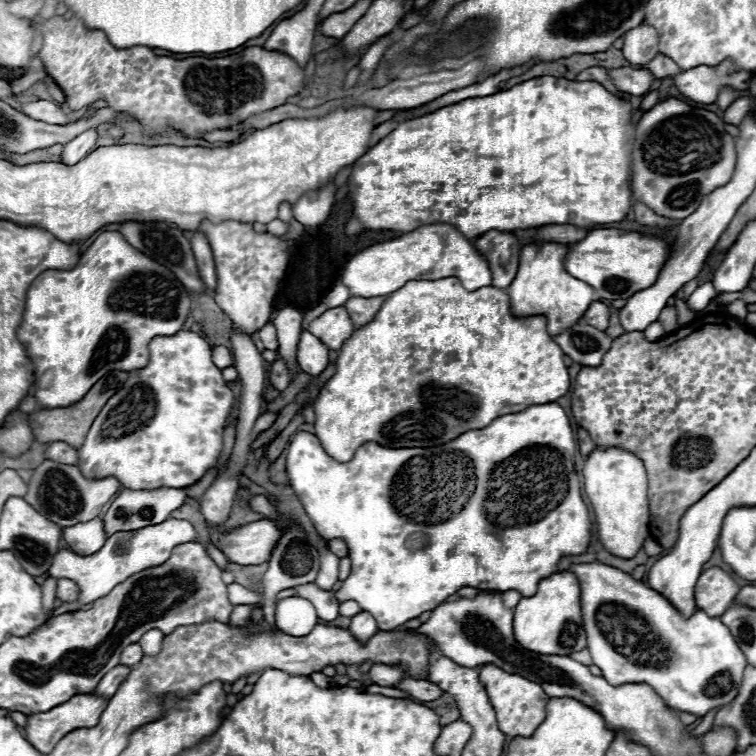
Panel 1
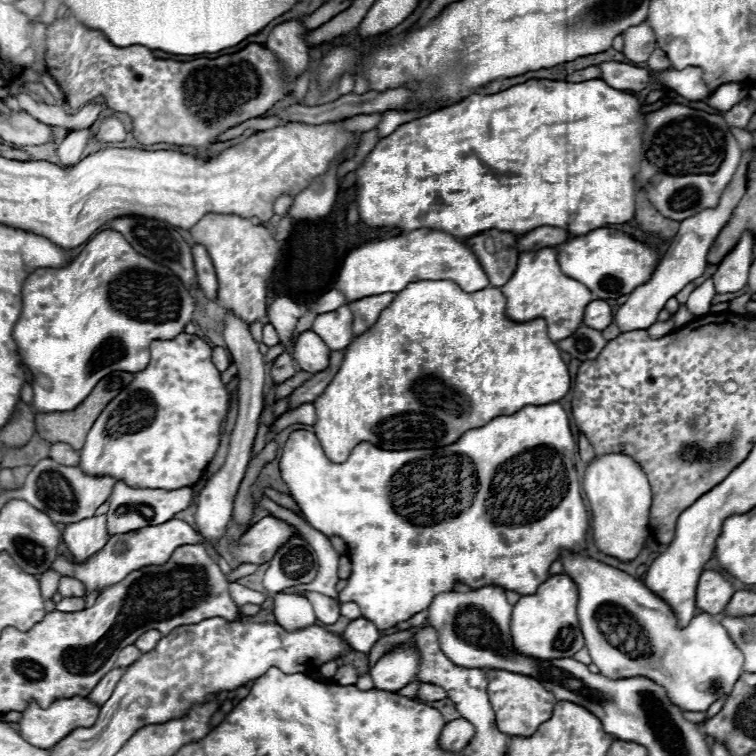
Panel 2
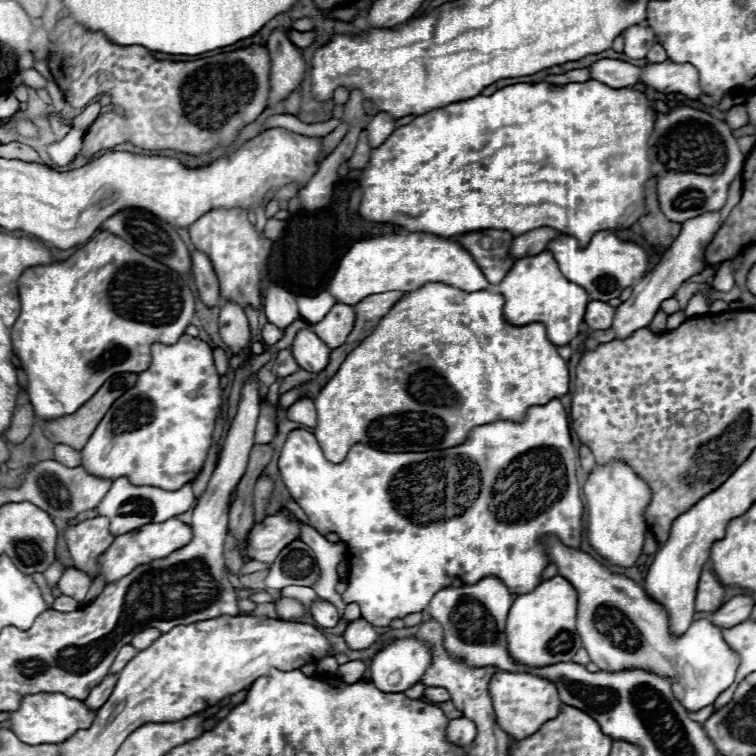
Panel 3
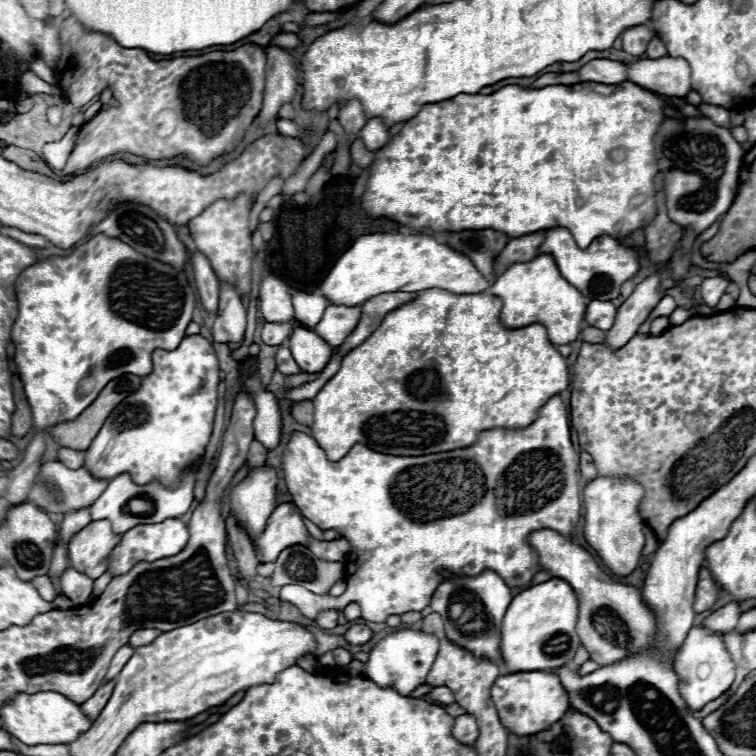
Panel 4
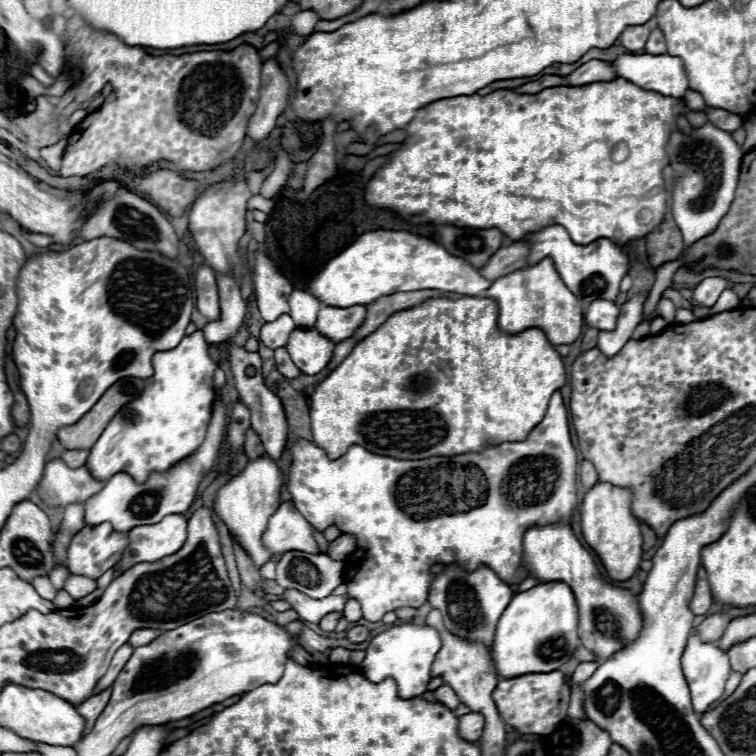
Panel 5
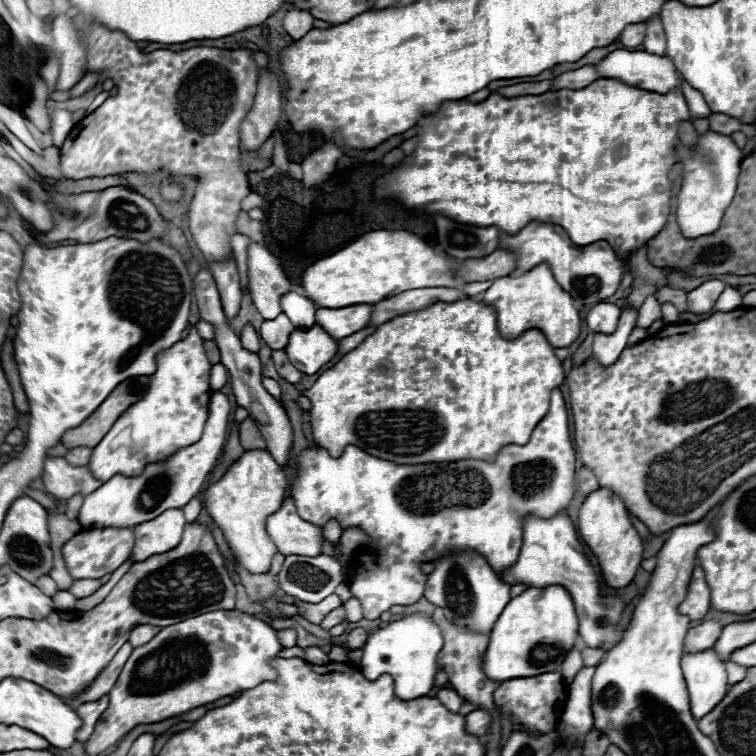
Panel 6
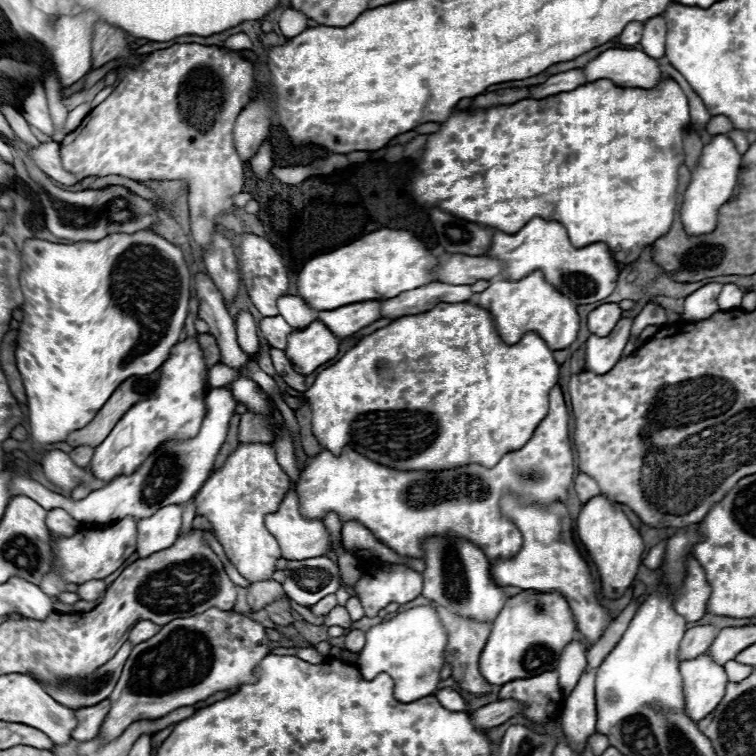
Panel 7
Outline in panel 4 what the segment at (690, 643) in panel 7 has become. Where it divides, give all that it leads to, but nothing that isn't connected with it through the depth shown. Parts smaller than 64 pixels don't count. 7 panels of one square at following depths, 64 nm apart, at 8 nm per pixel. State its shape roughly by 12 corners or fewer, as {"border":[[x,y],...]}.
{"border":[[742,602],[718,608],[704,620],[706,628],[724,634],[738,624]]}

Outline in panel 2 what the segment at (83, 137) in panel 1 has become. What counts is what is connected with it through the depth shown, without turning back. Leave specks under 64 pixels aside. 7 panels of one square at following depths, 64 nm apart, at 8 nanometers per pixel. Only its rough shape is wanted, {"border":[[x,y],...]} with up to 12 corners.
{"border":[[92,130],[70,132],[58,146],[64,166],[82,158],[92,140]]}

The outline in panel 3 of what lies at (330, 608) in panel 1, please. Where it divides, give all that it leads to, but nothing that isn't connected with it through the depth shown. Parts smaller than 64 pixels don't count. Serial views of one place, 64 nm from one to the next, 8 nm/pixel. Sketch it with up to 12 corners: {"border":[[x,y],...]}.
{"border":[[318,598],[312,616],[318,626],[332,628],[340,616],[332,602]]}

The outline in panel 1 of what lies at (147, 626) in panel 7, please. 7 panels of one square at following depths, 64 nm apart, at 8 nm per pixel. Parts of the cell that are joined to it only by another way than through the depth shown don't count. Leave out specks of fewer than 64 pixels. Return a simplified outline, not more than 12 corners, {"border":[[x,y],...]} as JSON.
{"border":[[152,628],[138,640],[146,656],[162,650],[164,634]]}

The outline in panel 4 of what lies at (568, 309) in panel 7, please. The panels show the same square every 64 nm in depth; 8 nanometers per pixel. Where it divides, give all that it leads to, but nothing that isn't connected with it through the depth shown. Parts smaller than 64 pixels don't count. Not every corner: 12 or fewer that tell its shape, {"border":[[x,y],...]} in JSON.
{"border":[[550,254],[512,264],[486,292],[506,328],[578,338],[586,298]]}

